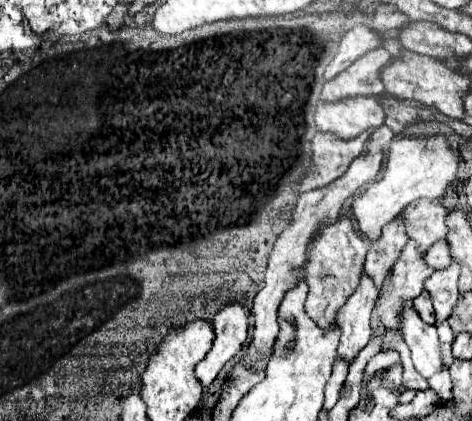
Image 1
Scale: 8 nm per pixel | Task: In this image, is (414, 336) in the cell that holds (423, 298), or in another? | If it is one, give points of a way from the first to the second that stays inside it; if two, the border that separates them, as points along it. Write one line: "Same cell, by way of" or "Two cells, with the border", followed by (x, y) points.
Two cells, with the border (412, 305), (414, 311), (416, 311), (416, 313), (420, 316), (420, 319), (424, 321), (424, 323), (427, 323), (428, 325), (435, 325)

